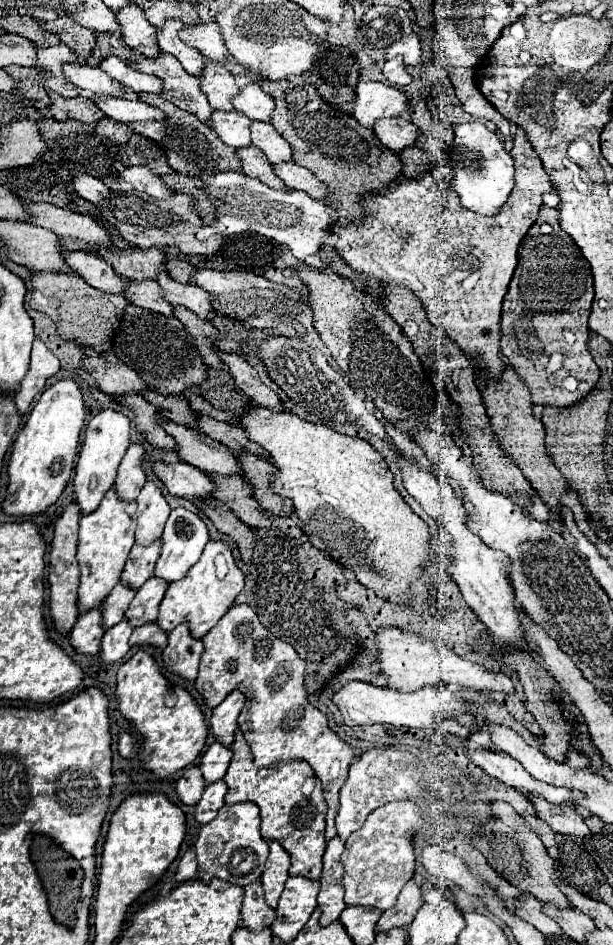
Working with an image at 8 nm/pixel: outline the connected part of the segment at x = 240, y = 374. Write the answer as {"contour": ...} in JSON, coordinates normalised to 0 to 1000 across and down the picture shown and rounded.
{"contour":[[[357,372],[361,381],[370,385],[383,406],[406,419],[416,423],[416,428],[423,430],[432,430],[439,434],[452,434],[452,436],[462,436],[465,430],[458,425],[458,421],[452,419],[452,415],[445,415],[442,411],[436,411],[426,400],[419,398],[419,392],[403,385],[400,379],[387,377],[387,375],[370,375],[370,372]]]}

